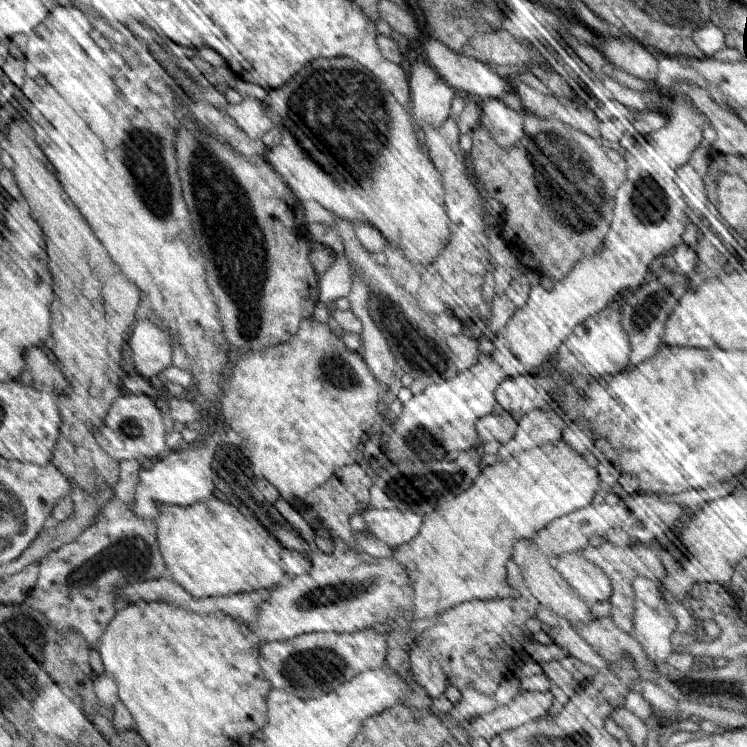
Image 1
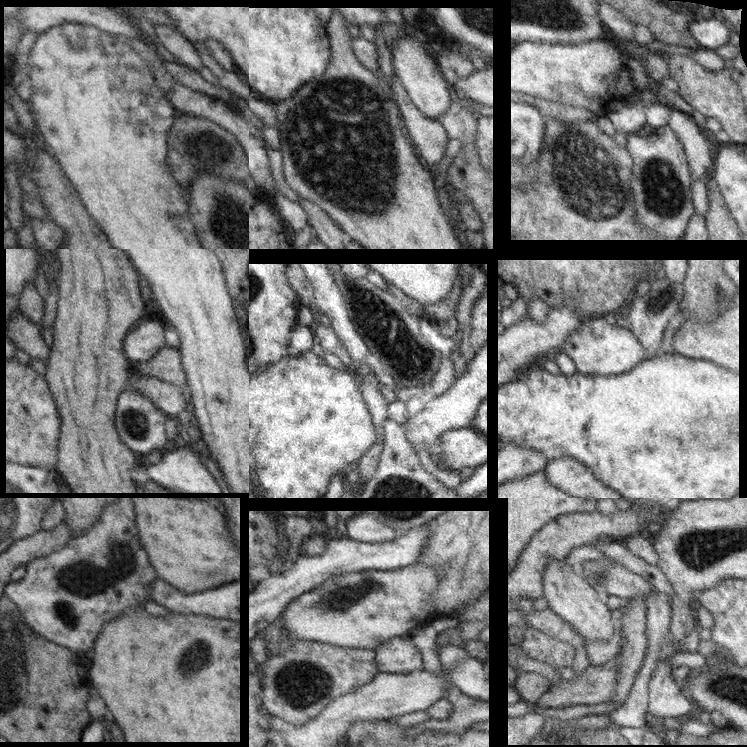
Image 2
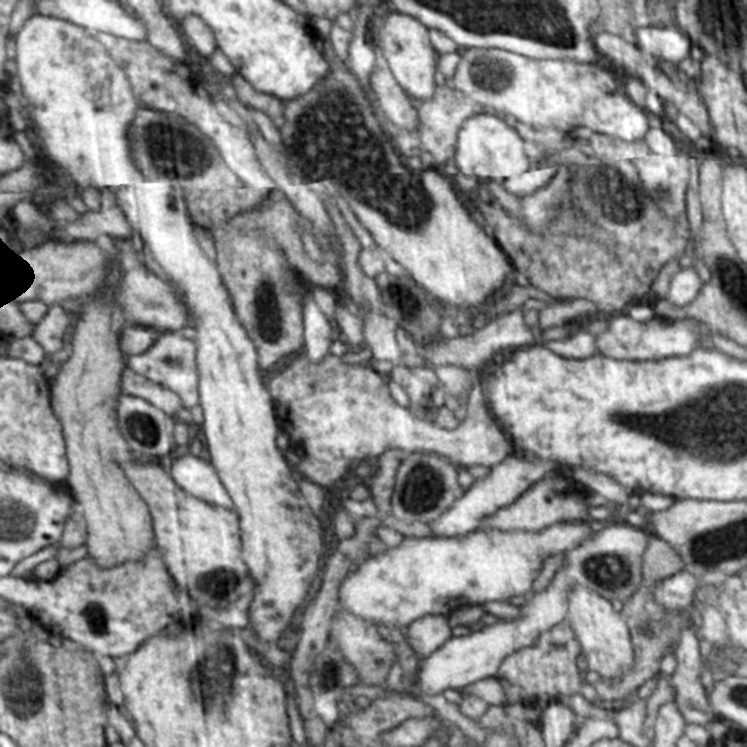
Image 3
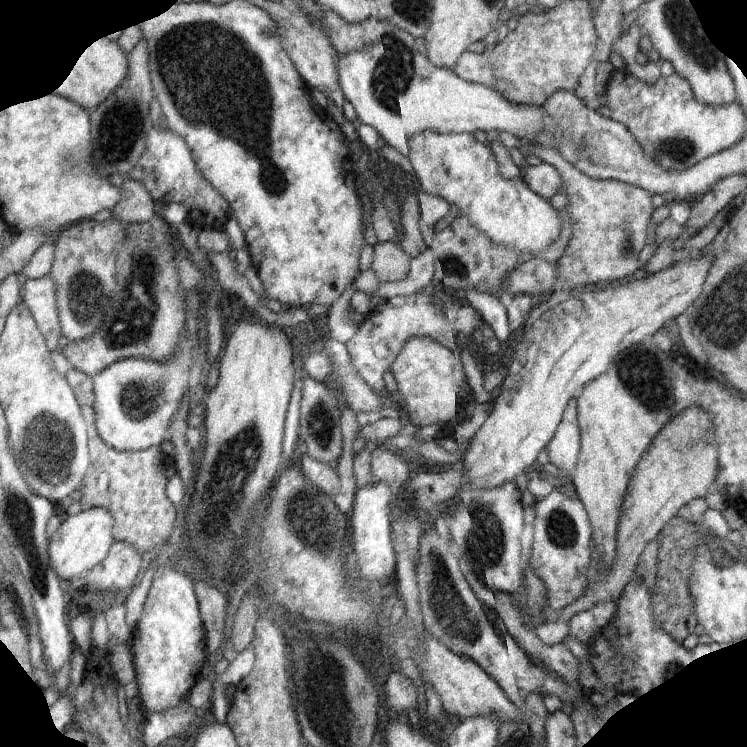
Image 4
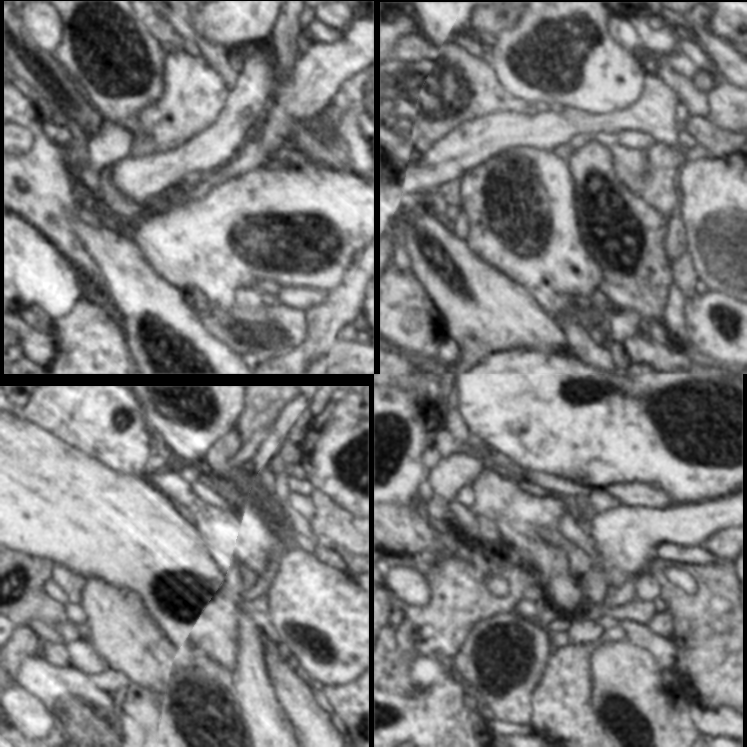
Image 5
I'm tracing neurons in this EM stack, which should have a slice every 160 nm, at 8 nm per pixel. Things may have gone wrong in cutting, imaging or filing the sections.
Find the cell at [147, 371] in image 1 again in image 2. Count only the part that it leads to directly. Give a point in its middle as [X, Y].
[148, 338]

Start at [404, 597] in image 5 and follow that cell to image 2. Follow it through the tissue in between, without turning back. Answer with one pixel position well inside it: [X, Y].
[398, 655]

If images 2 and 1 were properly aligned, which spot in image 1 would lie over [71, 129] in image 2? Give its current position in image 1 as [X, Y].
[67, 122]

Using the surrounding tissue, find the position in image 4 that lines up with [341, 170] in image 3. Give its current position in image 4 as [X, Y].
[224, 520]

